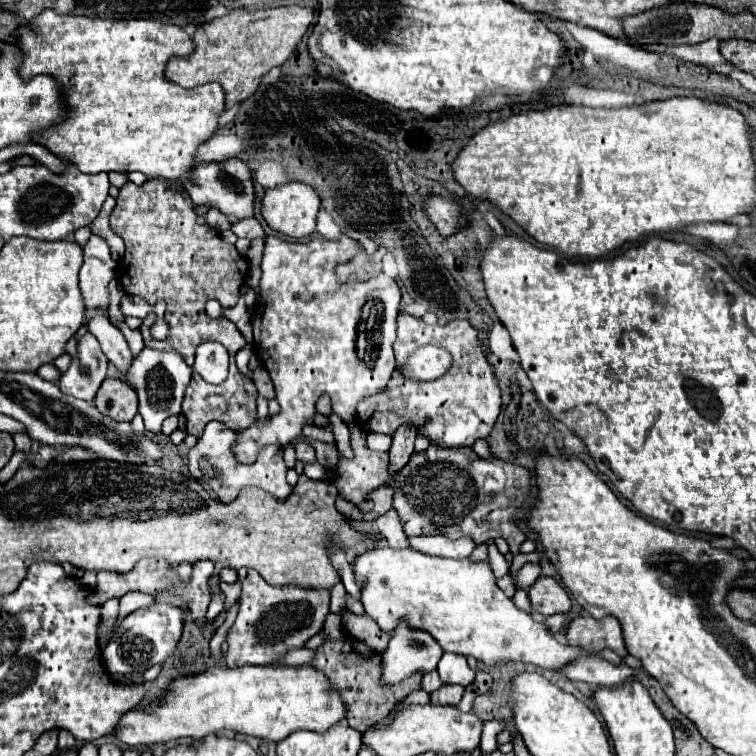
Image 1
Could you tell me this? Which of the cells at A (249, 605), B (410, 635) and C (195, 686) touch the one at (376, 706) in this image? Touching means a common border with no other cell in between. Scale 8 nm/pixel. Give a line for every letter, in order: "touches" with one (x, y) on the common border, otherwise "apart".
A: touches (323, 621)
B: touches (399, 681)
C: touches (333, 686)

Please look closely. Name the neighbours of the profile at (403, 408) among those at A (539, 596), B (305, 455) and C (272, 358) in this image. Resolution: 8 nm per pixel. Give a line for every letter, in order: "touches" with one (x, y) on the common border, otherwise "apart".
A: apart
B: apart
C: touches (390, 376)

